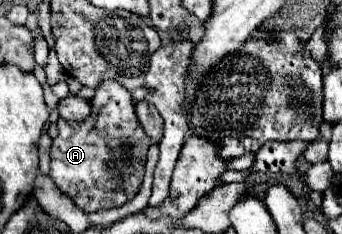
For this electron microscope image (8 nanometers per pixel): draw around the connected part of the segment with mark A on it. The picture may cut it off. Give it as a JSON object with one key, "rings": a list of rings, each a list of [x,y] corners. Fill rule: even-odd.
{"rings":[[[104,80],[96,88],[96,96],[90,100],[90,106],[92,114],[84,122],[58,120],[58,136],[52,140],[50,150],[50,178],[84,212],[122,206],[124,202],[132,200],[142,184],[146,152],[150,146],[150,138],[146,138],[144,128],[134,114],[132,94],[120,84]],[[126,140],[132,144],[134,164],[130,164],[130,170],[122,170],[124,178],[122,182],[118,182],[116,172],[112,172],[114,168],[118,168],[118,162],[114,158],[118,146]]]}

